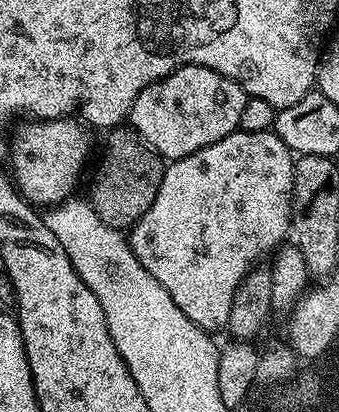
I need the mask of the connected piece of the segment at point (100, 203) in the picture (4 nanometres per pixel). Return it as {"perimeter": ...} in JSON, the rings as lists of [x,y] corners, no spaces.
{"perimeter":[[[121,125],[109,130],[107,135],[108,144],[104,147],[104,156],[96,167],[92,188],[86,195],[94,213],[98,213],[102,222],[117,229],[131,229],[143,217],[146,209],[154,205],[154,197],[158,197],[158,185],[162,185],[166,163],[127,126]]]}

